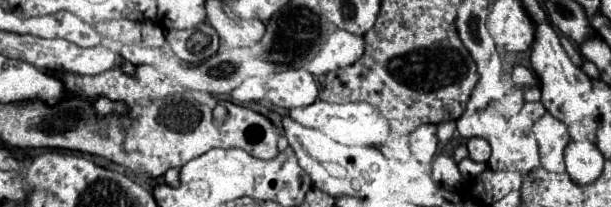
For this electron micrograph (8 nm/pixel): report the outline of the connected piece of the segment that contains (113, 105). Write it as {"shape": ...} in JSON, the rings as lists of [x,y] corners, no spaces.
{"shape":[[[99,98],[97,100],[97,104],[95,104],[95,108],[97,108],[97,114],[99,116],[103,116],[103,114],[109,114],[109,112],[125,112],[125,106],[123,104],[119,104],[119,102],[109,102],[107,98]]]}

